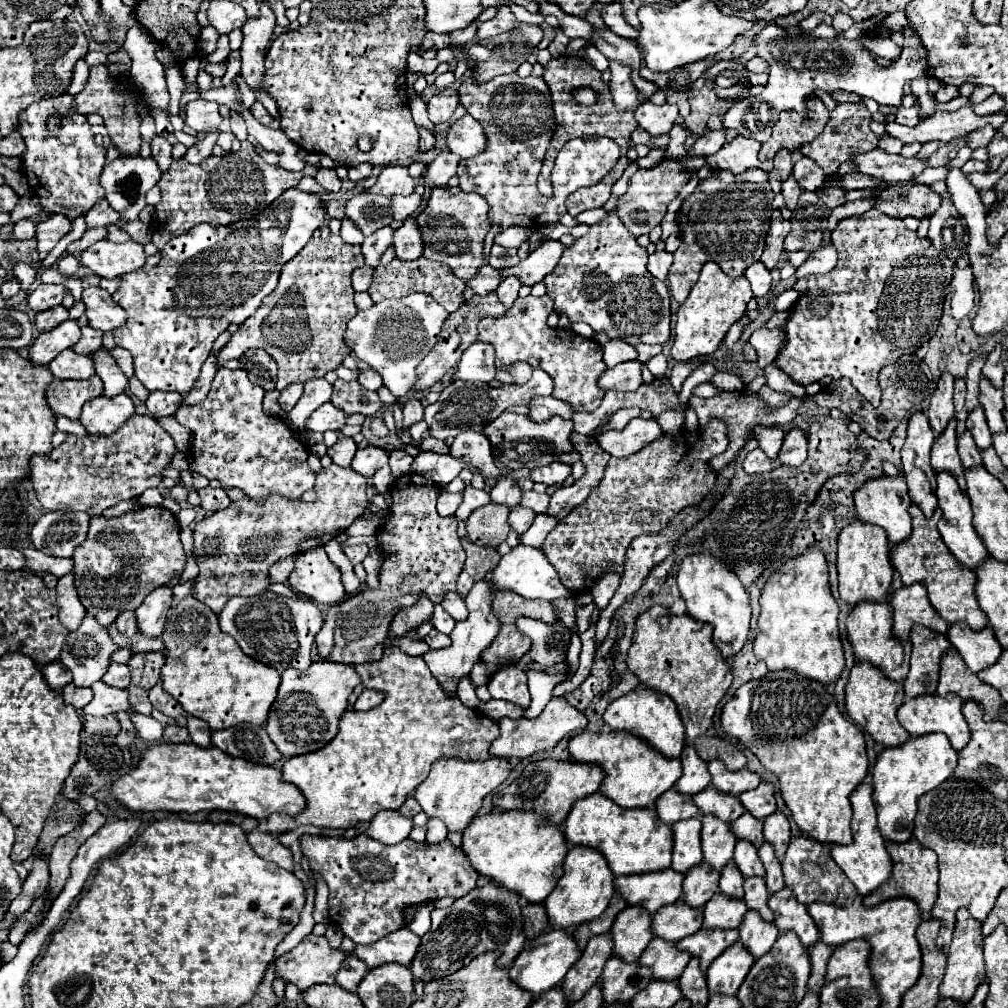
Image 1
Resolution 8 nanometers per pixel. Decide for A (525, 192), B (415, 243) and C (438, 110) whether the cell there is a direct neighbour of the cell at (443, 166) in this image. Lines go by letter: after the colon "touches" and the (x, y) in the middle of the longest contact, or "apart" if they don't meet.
A: touches (457, 165)
B: apart
C: apart

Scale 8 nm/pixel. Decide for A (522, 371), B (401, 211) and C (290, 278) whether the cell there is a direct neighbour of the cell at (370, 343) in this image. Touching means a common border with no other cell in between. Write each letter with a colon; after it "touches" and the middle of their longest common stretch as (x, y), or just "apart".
A: apart
B: apart
C: touches (344, 333)

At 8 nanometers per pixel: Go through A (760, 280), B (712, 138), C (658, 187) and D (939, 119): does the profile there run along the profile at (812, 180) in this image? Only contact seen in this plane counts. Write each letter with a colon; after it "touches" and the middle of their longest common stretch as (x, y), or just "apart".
A: apart
B: apart
C: apart
D: apart

